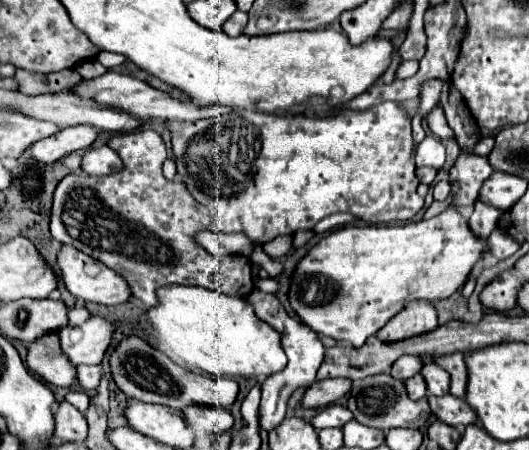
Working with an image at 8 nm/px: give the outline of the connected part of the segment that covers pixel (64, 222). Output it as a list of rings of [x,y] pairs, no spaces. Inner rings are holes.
[[[140,128],[130,134],[114,136],[108,146],[118,152],[124,162],[122,172],[96,178],[88,174],[68,174],[54,192],[50,232],[52,236],[68,246],[78,248],[80,252],[100,260],[108,268],[116,270],[130,284],[132,296],[142,300],[146,306],[158,306],[156,290],[162,286],[202,286],[214,292],[224,292],[226,296],[248,296],[254,290],[252,282],[252,262],[246,256],[226,256],[216,258],[208,250],[200,248],[194,242],[194,234],[210,226],[208,208],[198,204],[182,182],[168,182],[162,176],[162,164],[168,158],[162,138],[150,130]]]

